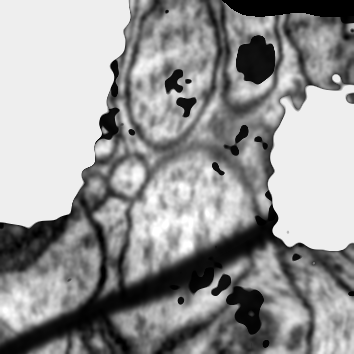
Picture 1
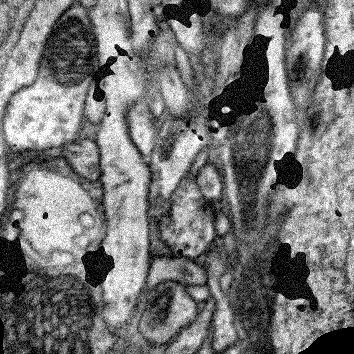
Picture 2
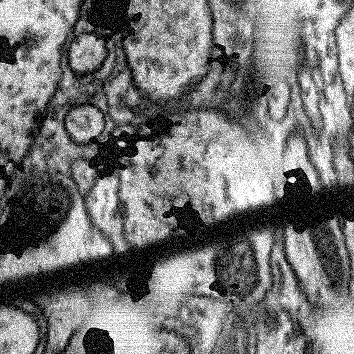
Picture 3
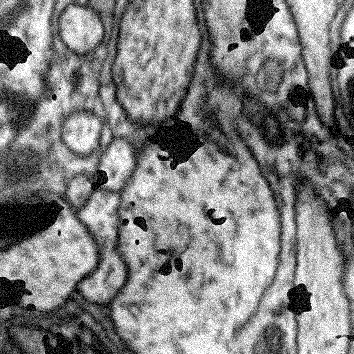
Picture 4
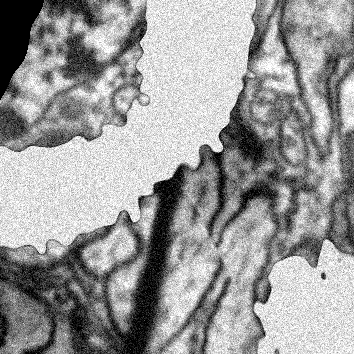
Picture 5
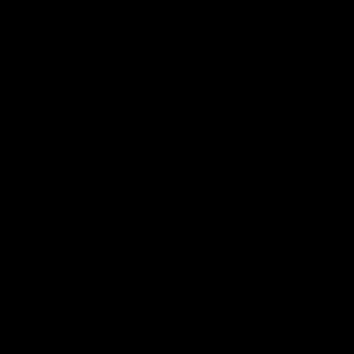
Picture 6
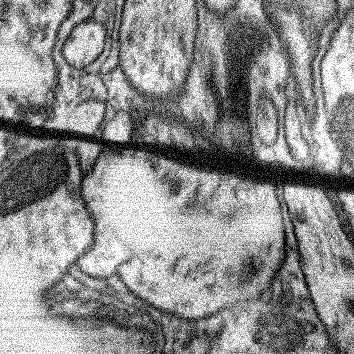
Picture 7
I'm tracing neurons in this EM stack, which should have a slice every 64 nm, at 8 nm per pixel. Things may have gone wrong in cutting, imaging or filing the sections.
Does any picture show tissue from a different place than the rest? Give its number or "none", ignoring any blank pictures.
2

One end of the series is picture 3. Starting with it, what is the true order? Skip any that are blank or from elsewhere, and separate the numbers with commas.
3, 7, 5, 4, 1

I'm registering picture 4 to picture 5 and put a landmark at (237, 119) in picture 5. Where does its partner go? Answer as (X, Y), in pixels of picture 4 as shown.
(247, 96)

